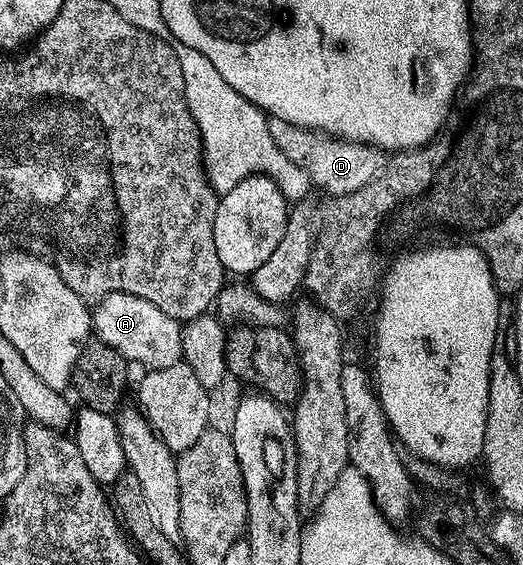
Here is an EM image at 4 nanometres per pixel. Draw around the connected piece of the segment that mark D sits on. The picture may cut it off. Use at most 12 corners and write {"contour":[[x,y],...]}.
{"contour":[[268,117],[269,134],[312,187],[365,188],[385,158],[374,146]]}

